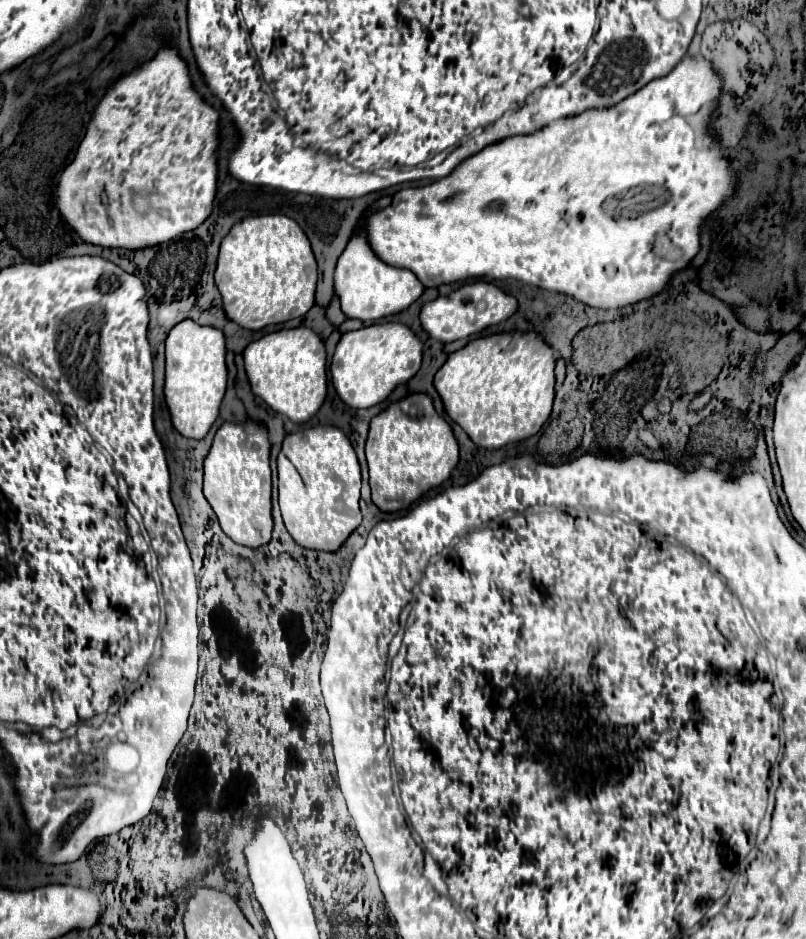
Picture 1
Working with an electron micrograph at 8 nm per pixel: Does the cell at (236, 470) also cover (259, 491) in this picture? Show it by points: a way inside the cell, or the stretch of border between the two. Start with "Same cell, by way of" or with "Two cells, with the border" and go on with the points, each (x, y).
Same cell, by way of (245, 489), (258, 489)

